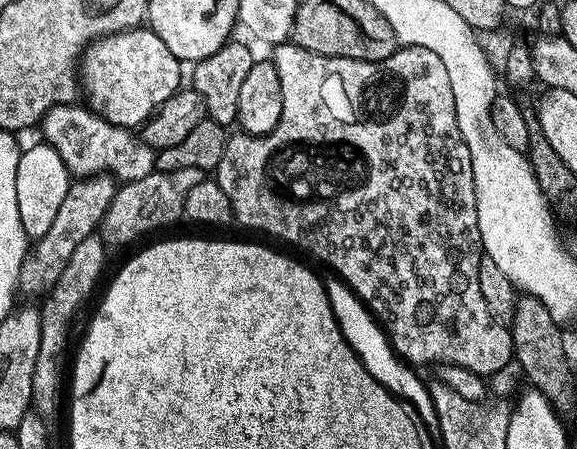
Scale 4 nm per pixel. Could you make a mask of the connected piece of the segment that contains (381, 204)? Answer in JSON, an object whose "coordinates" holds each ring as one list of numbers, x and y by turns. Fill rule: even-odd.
{"coordinates":[[293,41,274,44,272,51,275,52,269,55,270,62,274,63,277,69,277,77,281,77,281,97,283,98,281,121,277,121,277,125,268,135,232,134,225,145,225,153,221,153,219,166,213,172,214,178,221,185,221,189,225,189,225,197,229,197,229,205,231,206,234,222,236,224,239,222,243,227,252,227,255,231,264,231,267,235,276,235,277,238,284,239,287,243,296,243,297,246,304,247,309,254,316,255,321,262,328,263,336,271,332,272,355,292,359,299,366,304,367,310,382,324,382,328,390,339,391,345,395,348,396,354,408,364,431,363,430,365,438,365,440,363,452,363,453,365,461,365,465,369,469,369,473,373,484,377,495,376,499,371,505,369,507,364,512,362,515,346,511,340,508,324,493,317,489,305,485,305,485,297,481,295,479,262,485,257,485,252,483,242,481,241,481,233,478,231,477,225,477,193,473,185,473,161,469,157,469,145,465,145,465,137,461,137,461,129,457,129,457,105,453,97,453,81,449,81,449,73,445,69,445,61,441,61,441,57,437,57,437,53,433,53,433,49,405,46,400,46,389,57,385,57,376,63,373,61,350,59,349,57,329,57,321,53,313,53]]}

